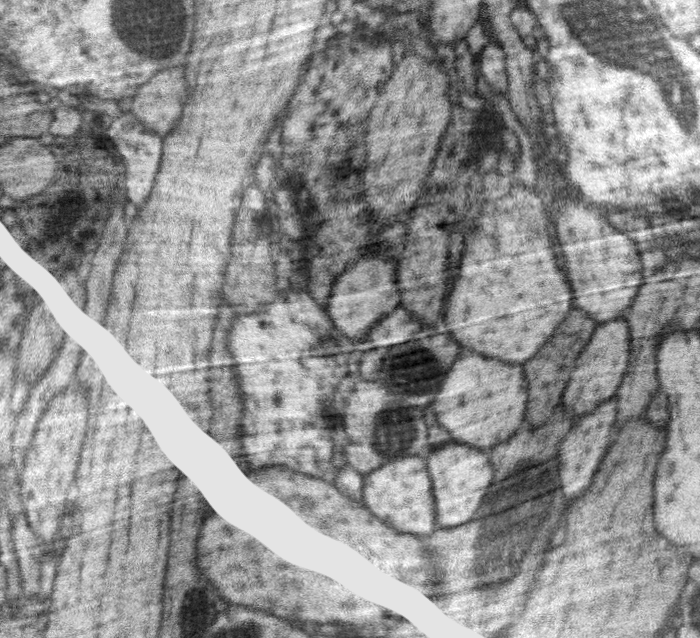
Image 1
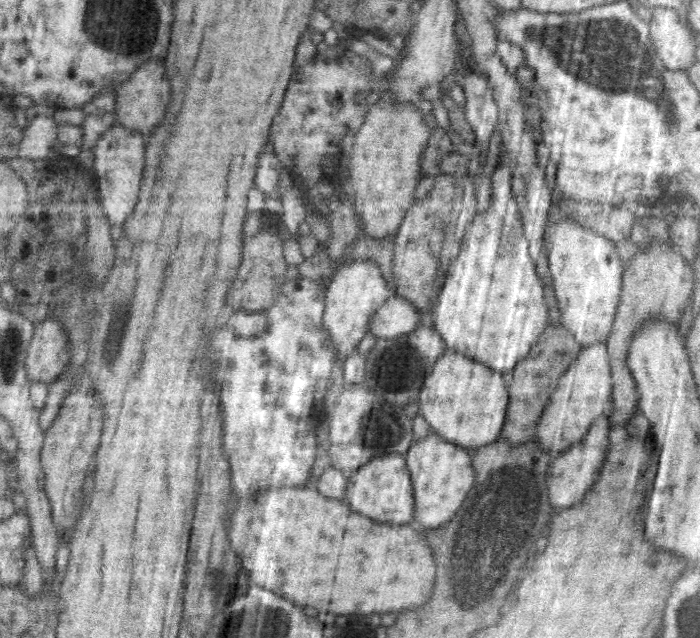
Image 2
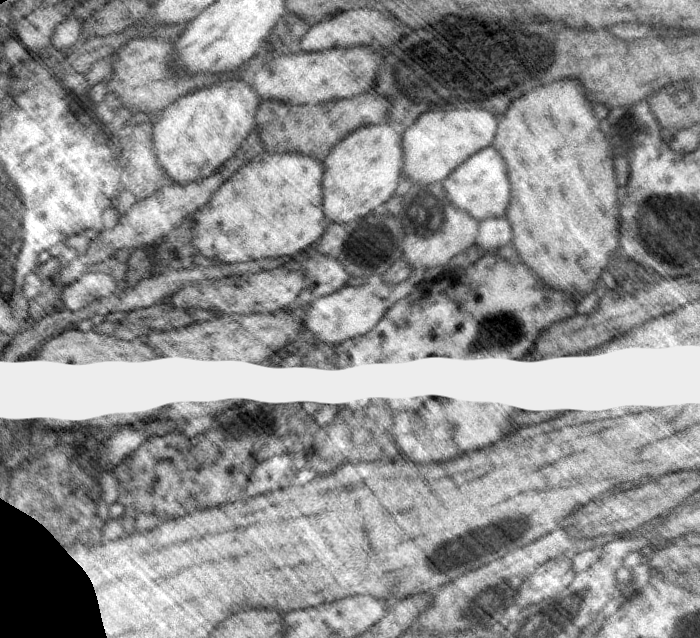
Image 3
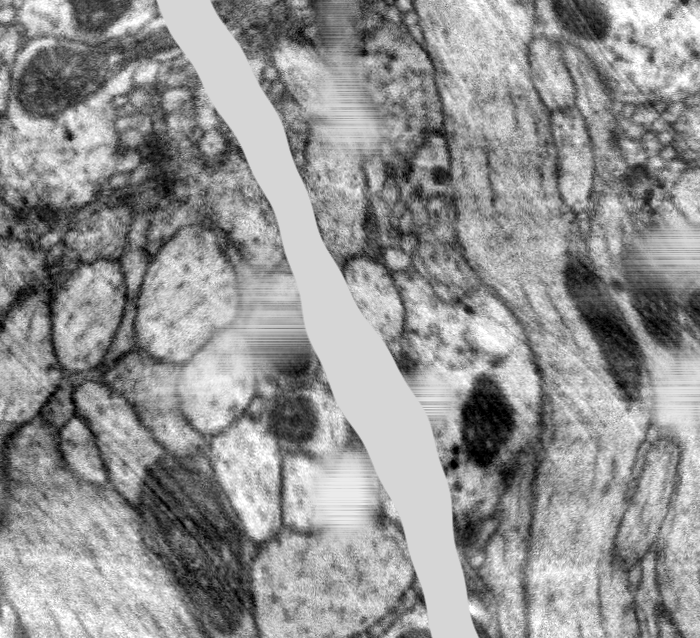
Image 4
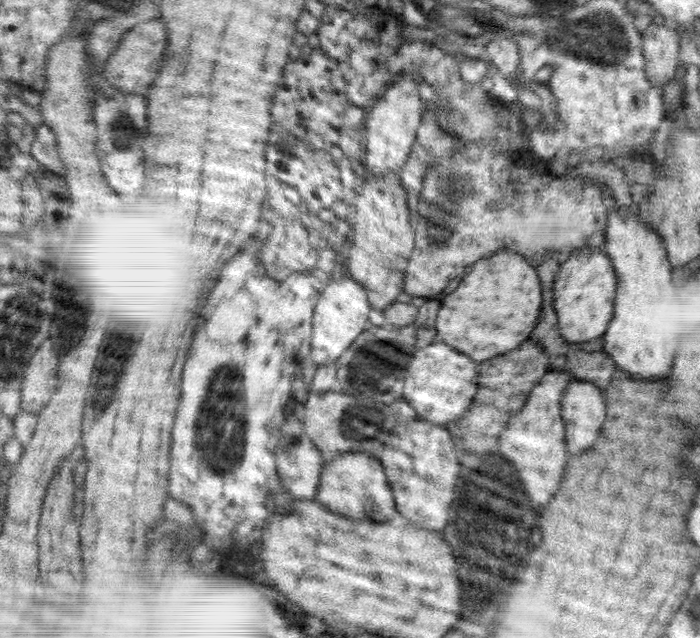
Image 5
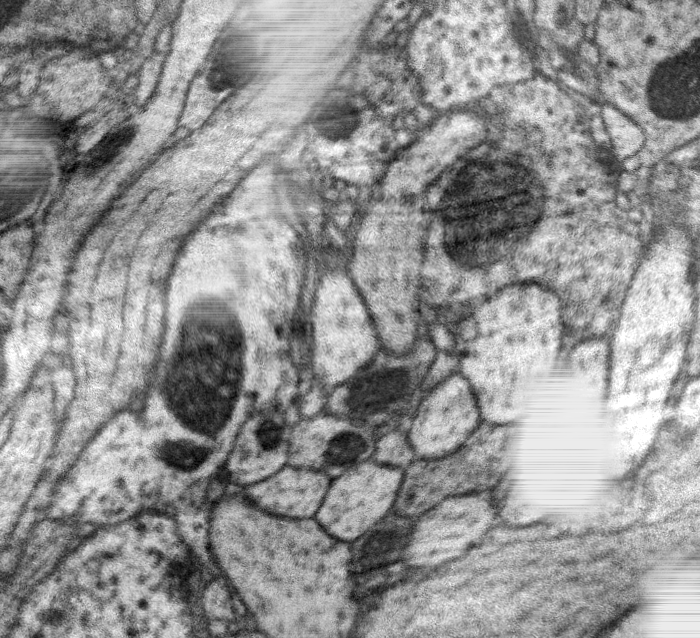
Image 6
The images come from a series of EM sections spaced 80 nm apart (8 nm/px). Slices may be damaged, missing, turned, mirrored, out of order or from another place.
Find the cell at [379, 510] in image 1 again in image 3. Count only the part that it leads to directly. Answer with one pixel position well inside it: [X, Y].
[479, 184]

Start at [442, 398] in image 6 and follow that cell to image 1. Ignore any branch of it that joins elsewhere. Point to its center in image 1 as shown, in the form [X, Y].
[485, 401]

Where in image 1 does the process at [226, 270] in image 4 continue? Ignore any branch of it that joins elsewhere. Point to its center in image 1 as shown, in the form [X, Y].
[510, 303]

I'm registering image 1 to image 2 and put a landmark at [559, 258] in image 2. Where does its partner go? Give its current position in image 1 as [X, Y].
[580, 253]

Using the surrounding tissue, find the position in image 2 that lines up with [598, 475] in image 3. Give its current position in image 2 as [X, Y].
[114, 464]

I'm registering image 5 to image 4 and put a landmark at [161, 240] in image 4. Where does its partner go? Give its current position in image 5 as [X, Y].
[521, 251]

